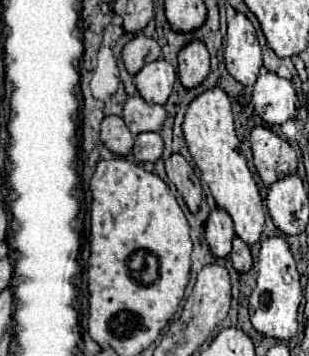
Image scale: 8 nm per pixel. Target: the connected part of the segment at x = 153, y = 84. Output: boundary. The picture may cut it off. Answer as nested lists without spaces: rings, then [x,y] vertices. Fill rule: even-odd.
[[[165,59],[147,63],[135,75],[135,87],[147,103],[165,103],[175,85],[175,69]]]

